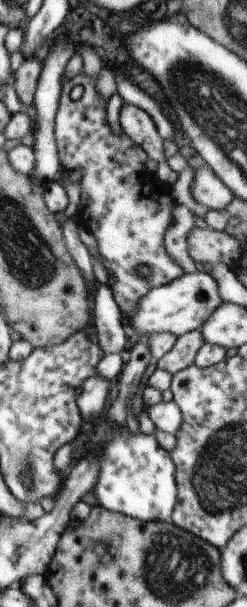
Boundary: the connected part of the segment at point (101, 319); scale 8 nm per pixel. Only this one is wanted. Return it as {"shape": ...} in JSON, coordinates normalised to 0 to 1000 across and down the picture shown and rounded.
{"shape":[[[405,468],[385,486],[377,542],[401,560],[401,573],[425,585],[482,582],[514,567],[490,514],[445,470]]]}

